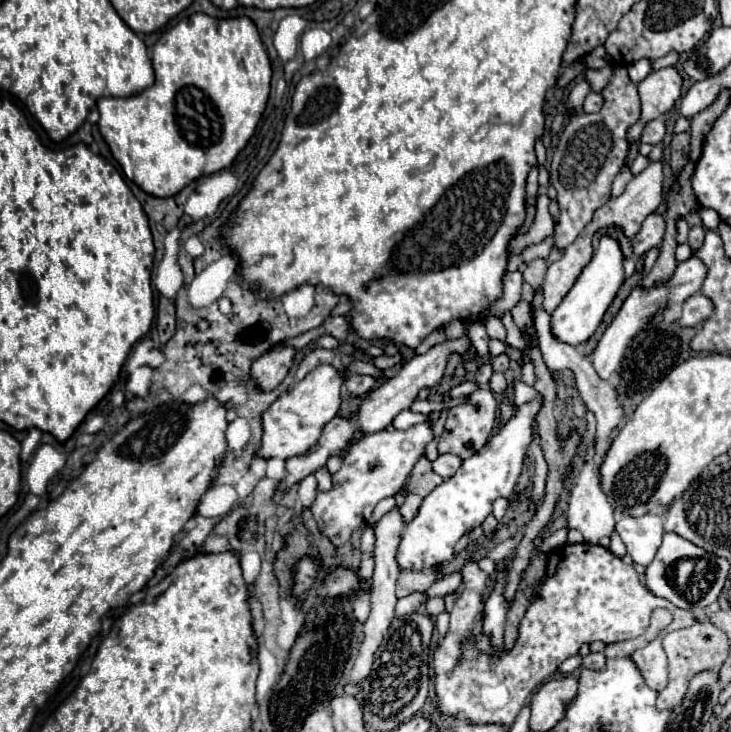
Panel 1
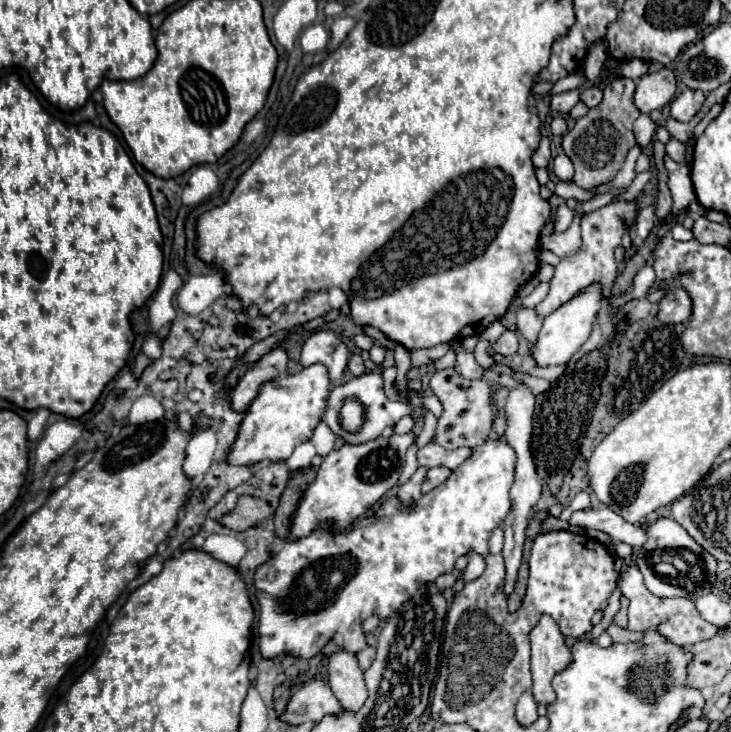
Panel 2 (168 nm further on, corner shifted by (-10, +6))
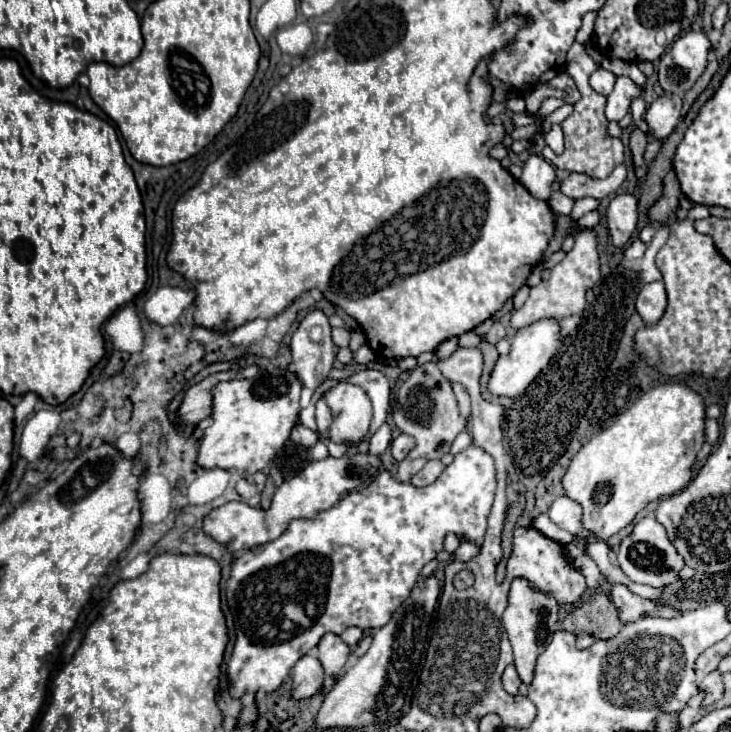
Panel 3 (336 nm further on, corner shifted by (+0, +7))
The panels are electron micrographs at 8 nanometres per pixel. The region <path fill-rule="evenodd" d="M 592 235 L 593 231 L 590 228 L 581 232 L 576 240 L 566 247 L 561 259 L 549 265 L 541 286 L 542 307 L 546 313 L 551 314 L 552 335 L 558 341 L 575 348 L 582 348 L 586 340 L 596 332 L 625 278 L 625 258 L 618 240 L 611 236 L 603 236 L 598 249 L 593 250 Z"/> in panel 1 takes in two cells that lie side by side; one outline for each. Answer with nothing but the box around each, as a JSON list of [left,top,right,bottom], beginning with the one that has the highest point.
[[541,229,593,313],[550,235,625,348]]

